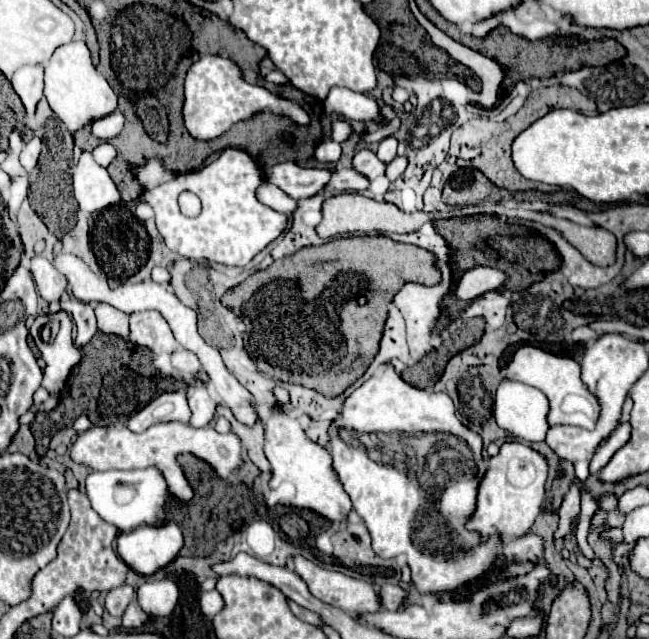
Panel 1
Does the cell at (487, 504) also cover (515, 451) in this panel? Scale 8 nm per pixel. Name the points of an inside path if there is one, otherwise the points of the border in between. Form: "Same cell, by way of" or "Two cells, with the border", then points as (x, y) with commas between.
Same cell, by way of (491, 510), (504, 463)

